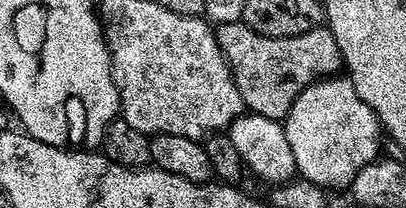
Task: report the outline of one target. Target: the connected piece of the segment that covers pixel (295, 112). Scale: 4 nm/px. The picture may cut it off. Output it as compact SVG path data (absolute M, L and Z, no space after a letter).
M326 76L303 88L285 113L283 125L297 165L296 173L329 192L352 187L359 168L371 164L383 150L381 123L373 109L359 100L359 92L345 76Z

